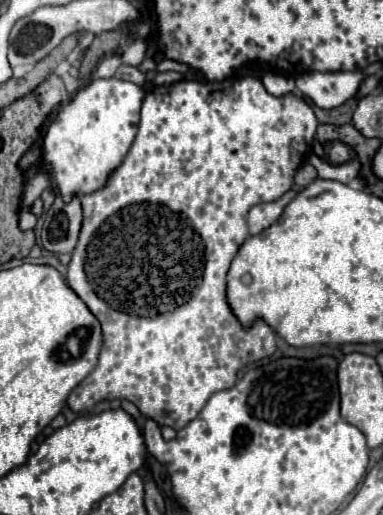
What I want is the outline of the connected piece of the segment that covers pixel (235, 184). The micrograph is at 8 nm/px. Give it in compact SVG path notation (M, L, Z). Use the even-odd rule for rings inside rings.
M240 77L238 83L230 83L228 89L214 89L214 85L202 85L196 81L178 81L174 85L162 85L150 91L144 97L142 103L142 119L136 133L136 139L122 161L122 165L110 175L110 181L104 189L82 195L82 229L78 237L78 245L72 253L66 283L68 287L88 305L92 315L100 321L102 327L102 349L98 357L98 365L94 371L68 395L66 405L74 413L90 411L100 401L112 401L112 399L126 399L132 401L140 413L152 421L156 421L160 427L172 427L180 431L188 421L196 419L200 409L206 405L208 397L212 393L218 393L220 389L230 389L236 383L236 375L242 367L260 361L264 357L274 355L276 351L276 335L274 331L264 323L256 321L250 331L242 329L242 325L232 315L228 303L226 303L226 273L230 267L230 261L234 259L238 247L246 241L246 217L248 209L266 201L278 201L284 193L288 193L294 185L294 175L298 167L304 163L306 155L310 155L314 145L314 133L318 127L318 119L308 103L304 103L298 95L290 93L284 97L274 97L266 93L264 85L256 77Z

